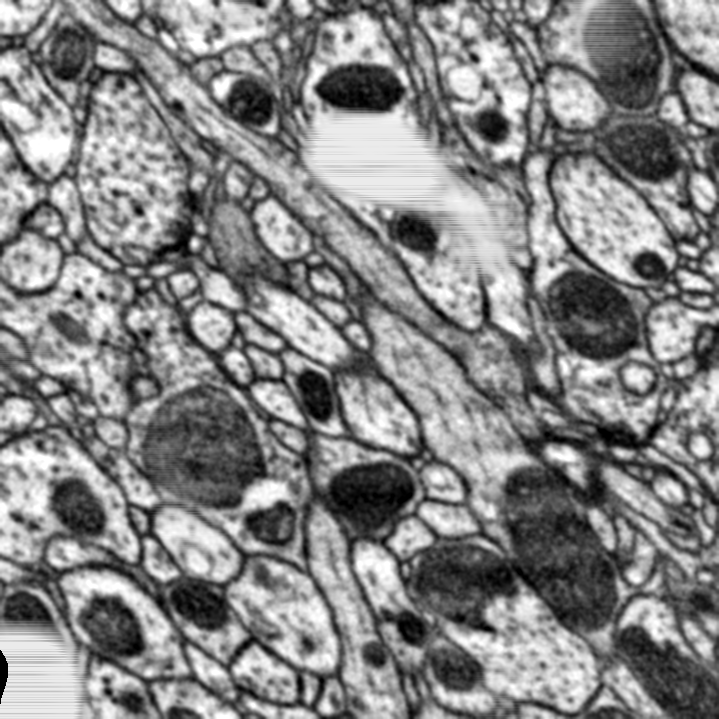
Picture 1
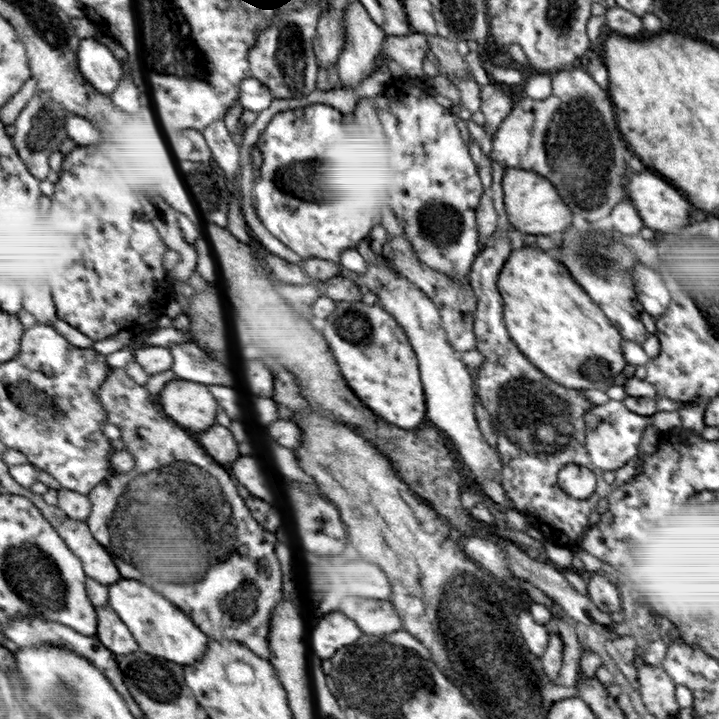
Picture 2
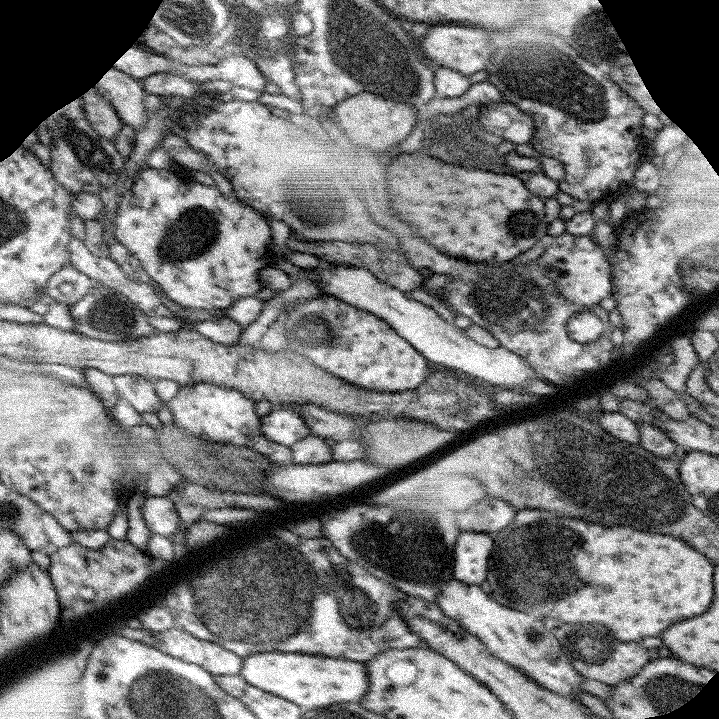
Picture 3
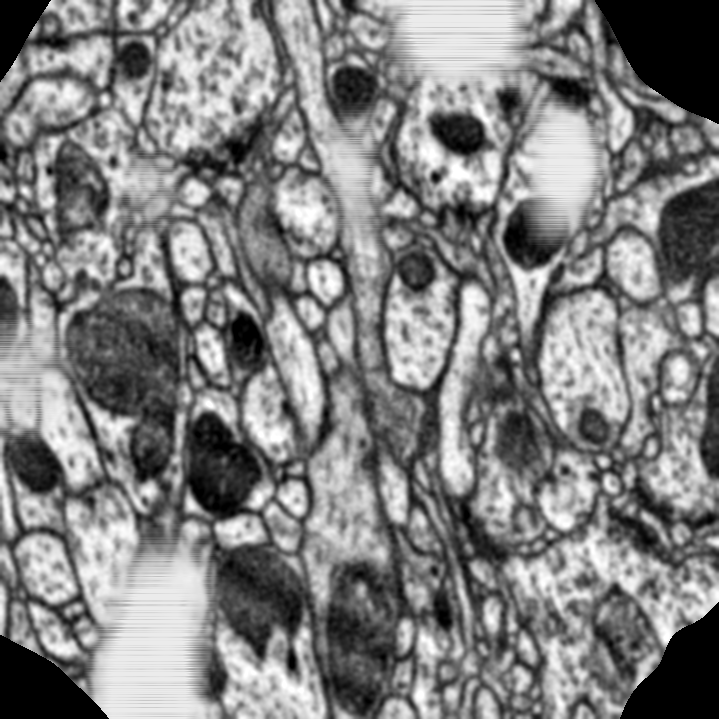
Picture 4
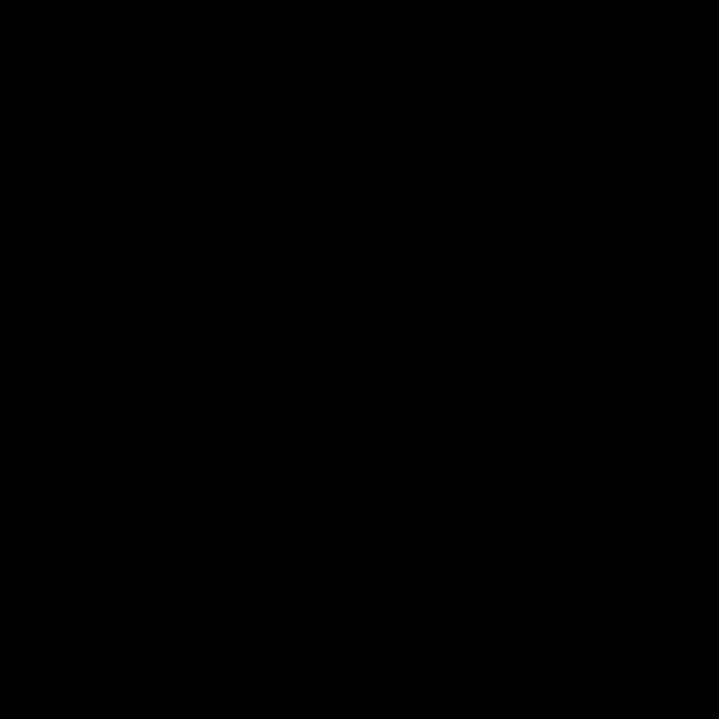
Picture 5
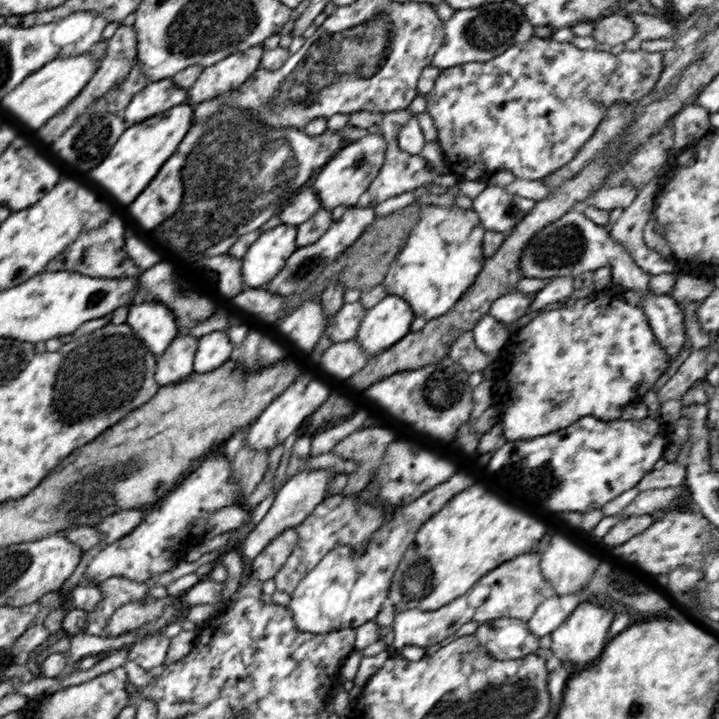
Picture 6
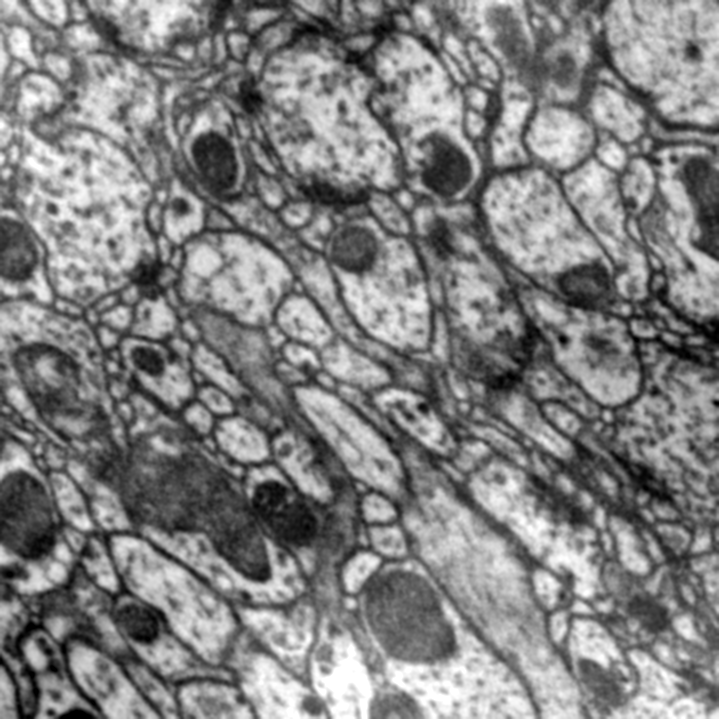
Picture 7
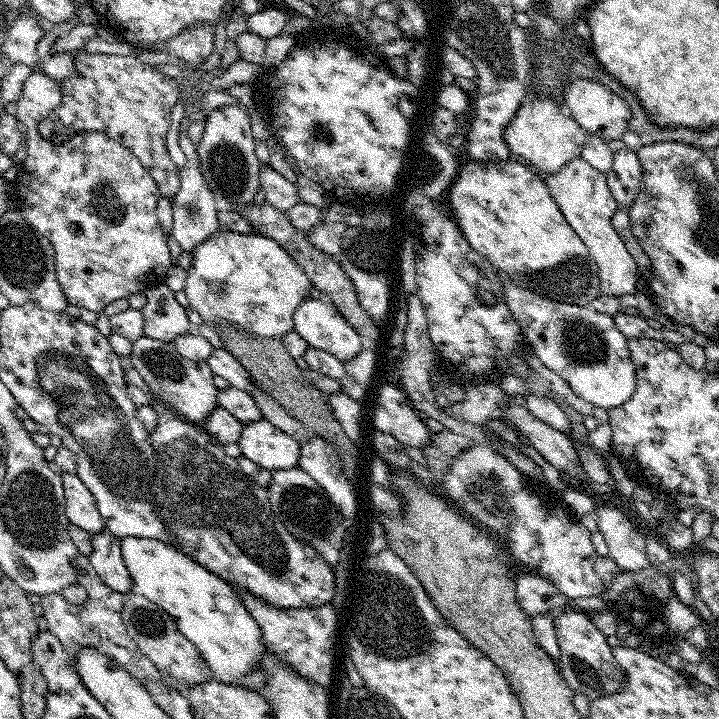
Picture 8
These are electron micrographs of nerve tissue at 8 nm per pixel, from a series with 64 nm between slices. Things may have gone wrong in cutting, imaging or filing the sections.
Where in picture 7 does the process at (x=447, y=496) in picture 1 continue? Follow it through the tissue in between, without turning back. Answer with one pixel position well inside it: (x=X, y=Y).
(x=375, y=508)

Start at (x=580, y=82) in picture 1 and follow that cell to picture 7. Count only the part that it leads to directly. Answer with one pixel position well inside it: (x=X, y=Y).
(x=563, y=139)

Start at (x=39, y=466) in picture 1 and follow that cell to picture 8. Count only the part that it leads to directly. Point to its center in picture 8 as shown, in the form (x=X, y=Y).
(x=24, y=525)

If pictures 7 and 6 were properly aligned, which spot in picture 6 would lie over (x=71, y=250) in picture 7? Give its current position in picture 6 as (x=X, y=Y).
(x=480, y=90)

